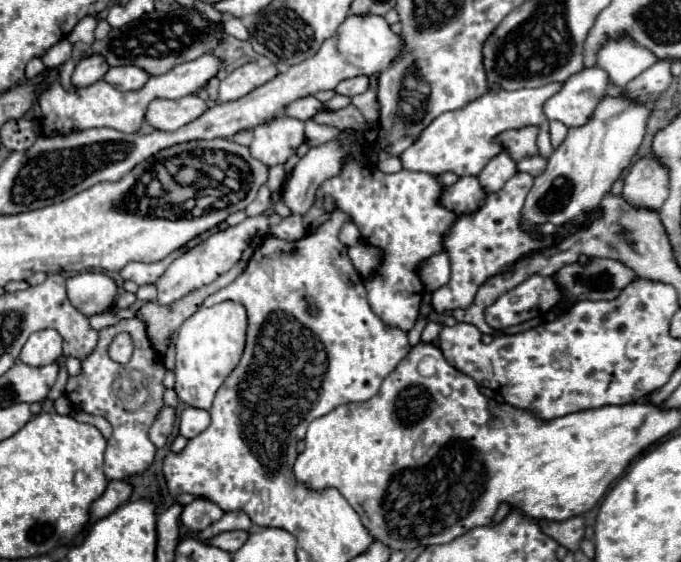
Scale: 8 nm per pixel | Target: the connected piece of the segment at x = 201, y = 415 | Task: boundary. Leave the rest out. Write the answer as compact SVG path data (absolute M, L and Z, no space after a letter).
M187 407L181 413L181 423L179 423L179 433L187 439L199 435L201 431L205 431L209 427L209 411L205 409L195 409L195 407Z

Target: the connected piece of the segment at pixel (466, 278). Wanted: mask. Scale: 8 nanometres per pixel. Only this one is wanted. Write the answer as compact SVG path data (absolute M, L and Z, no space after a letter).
M515 173L501 191L489 193L483 209L471 213L471 215L461 215L455 225L451 227L447 239L445 239L445 251L451 257L451 281L437 289L433 293L433 309L437 313L453 311L459 307L469 307L469 303L475 297L475 291L481 287L481 283L487 281L487 277L499 275L513 267L523 255L529 251L537 251L541 247L553 245L553 233L557 231L551 223L541 225L541 231L547 235L545 239L533 239L531 235L519 231L519 221L521 221L521 209L523 201L533 185L533 177L529 173Z

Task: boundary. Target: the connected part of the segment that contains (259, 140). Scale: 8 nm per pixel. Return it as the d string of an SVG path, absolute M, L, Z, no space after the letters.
M277 115L269 123L253 129L249 153L267 167L283 165L305 141L305 123L293 117Z

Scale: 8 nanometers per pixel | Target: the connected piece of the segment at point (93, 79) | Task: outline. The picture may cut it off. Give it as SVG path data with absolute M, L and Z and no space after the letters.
M93 55L89 59L81 59L73 71L71 83L75 87L89 87L93 83L97 83L99 79L103 79L103 75L109 71L109 65L105 63L105 59L101 55Z

